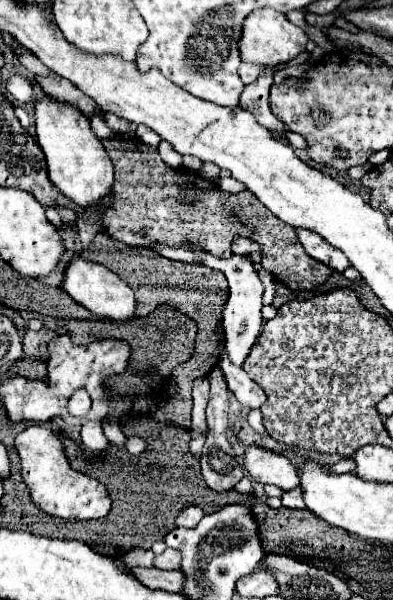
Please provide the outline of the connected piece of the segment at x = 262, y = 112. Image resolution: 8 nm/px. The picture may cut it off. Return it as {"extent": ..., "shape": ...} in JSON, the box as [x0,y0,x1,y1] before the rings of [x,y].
{"extent":[241,66,287,136],"shape":[[[269,66],[269,68],[263,68],[263,72],[259,74],[259,78],[251,84],[245,86],[243,94],[241,94],[241,108],[243,110],[249,110],[251,114],[255,114],[257,122],[261,126],[265,126],[267,130],[277,130],[281,136],[287,134],[287,128],[283,128],[283,124],[271,114],[271,108],[269,108],[269,88],[273,84],[273,76],[275,76],[277,68],[275,66]]]}

